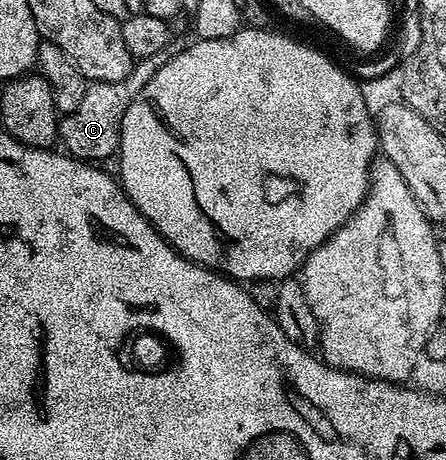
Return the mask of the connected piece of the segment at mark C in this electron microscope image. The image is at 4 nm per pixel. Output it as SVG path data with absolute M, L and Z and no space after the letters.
M180 38L173 39L167 48L158 50L158 54L137 59L126 78L118 82L89 83L86 94L82 94L82 102L78 102L78 108L59 121L58 140L61 145L64 143L63 151L85 162L104 162L100 160L107 156L115 157L120 147L122 118L130 102L134 102L142 86L146 86L146 82L150 82L150 78L154 78L154 74L158 74L158 70L162 70L162 66L166 66L166 62L170 62L170 58L177 56L185 46L185 41L180 41Z

